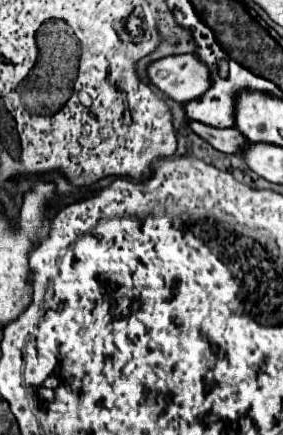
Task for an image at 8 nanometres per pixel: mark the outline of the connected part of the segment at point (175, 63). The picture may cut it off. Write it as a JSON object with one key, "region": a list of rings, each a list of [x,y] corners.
{"region":[[[191,53],[151,61],[147,75],[157,89],[179,103],[199,99],[211,85],[207,65]]]}

